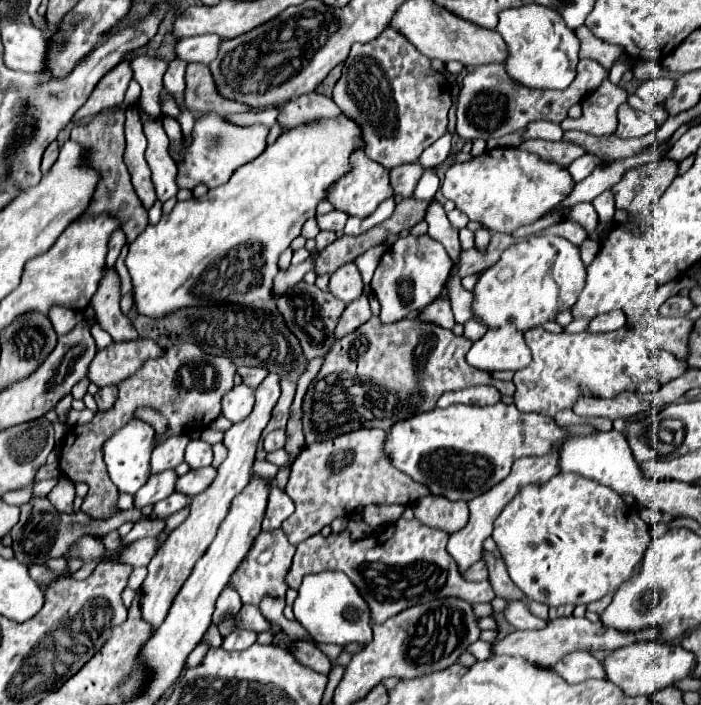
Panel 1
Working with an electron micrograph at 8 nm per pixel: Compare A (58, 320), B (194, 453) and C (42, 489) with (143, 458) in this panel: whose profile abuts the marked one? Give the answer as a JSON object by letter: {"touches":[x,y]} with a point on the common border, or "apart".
{"A":"apart","B":"apart","C":"apart"}

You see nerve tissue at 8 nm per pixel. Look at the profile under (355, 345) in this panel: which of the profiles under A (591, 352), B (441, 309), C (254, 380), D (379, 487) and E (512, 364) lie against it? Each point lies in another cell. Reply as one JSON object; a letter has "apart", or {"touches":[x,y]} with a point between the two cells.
{"A":{"touches":[514,387]},"B":{"touches":[434,322]},"C":"apart","D":{"touches":[347,432]},"E":{"touches":[471,365]}}

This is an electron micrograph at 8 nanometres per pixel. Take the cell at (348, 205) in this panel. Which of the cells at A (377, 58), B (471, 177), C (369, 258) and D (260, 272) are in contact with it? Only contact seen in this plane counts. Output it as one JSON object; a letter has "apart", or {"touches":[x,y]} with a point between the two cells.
{"A":{"touches":[374,160]},"B":"apart","C":"apart","D":{"touches":[345,173]}}

